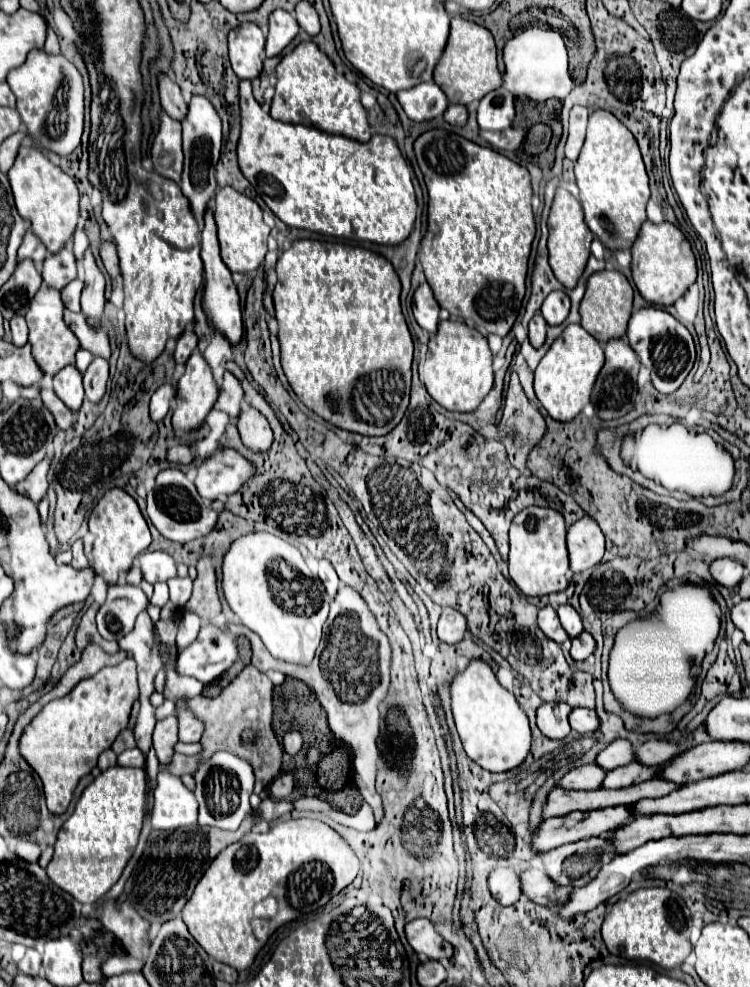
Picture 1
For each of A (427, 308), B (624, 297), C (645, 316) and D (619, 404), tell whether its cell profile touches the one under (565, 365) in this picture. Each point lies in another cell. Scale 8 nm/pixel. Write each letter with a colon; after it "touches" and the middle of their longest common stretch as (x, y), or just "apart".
A: apart
B: touches (591, 334)
C: apart
D: touches (597, 373)

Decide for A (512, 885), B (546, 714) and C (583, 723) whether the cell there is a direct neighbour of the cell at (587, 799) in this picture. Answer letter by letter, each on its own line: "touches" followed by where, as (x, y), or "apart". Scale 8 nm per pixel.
A: apart
B: apart
C: apart

